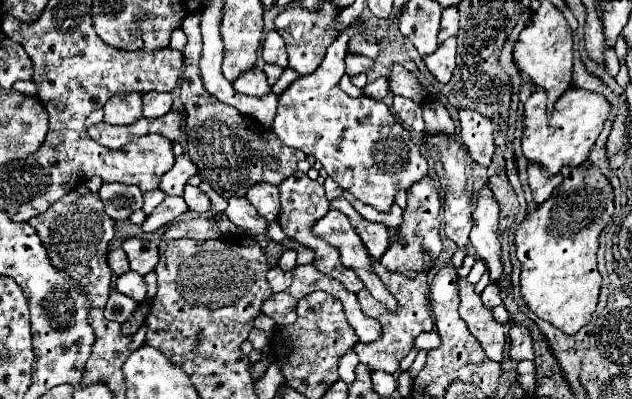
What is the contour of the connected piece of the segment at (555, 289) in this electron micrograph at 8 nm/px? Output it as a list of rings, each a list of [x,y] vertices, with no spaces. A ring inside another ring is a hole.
[[[587,164],[581,168],[563,168],[561,176],[563,182],[557,186],[553,196],[519,224],[515,232],[515,246],[517,258],[521,262],[521,298],[529,310],[537,314],[537,318],[547,320],[561,332],[573,336],[591,320],[591,314],[597,306],[601,276],[595,254],[599,246],[599,234],[613,216],[613,188],[599,168]]]

